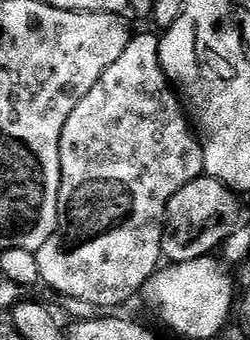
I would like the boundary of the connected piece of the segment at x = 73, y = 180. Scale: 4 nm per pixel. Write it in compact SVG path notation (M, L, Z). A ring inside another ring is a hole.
M140 33L137 37L135 34L129 40L126 51L122 51L122 55L118 55L116 62L103 73L98 83L90 87L90 91L78 103L78 107L70 111L70 119L66 119L66 127L62 127L60 140L62 183L58 191L58 227L54 235L50 235L50 239L46 239L46 243L42 243L42 247L36 250L35 254L38 259L40 279L45 286L48 284L54 292L65 293L66 296L73 297L76 301L85 301L88 305L120 305L143 290L144 284L150 280L162 261L160 244L170 199L178 195L178 191L182 191L186 183L198 179L204 173L204 151L200 148L197 134L190 128L190 121L180 104L180 98L170 88L168 76L165 75L160 62L160 43L157 34L152 33Z

